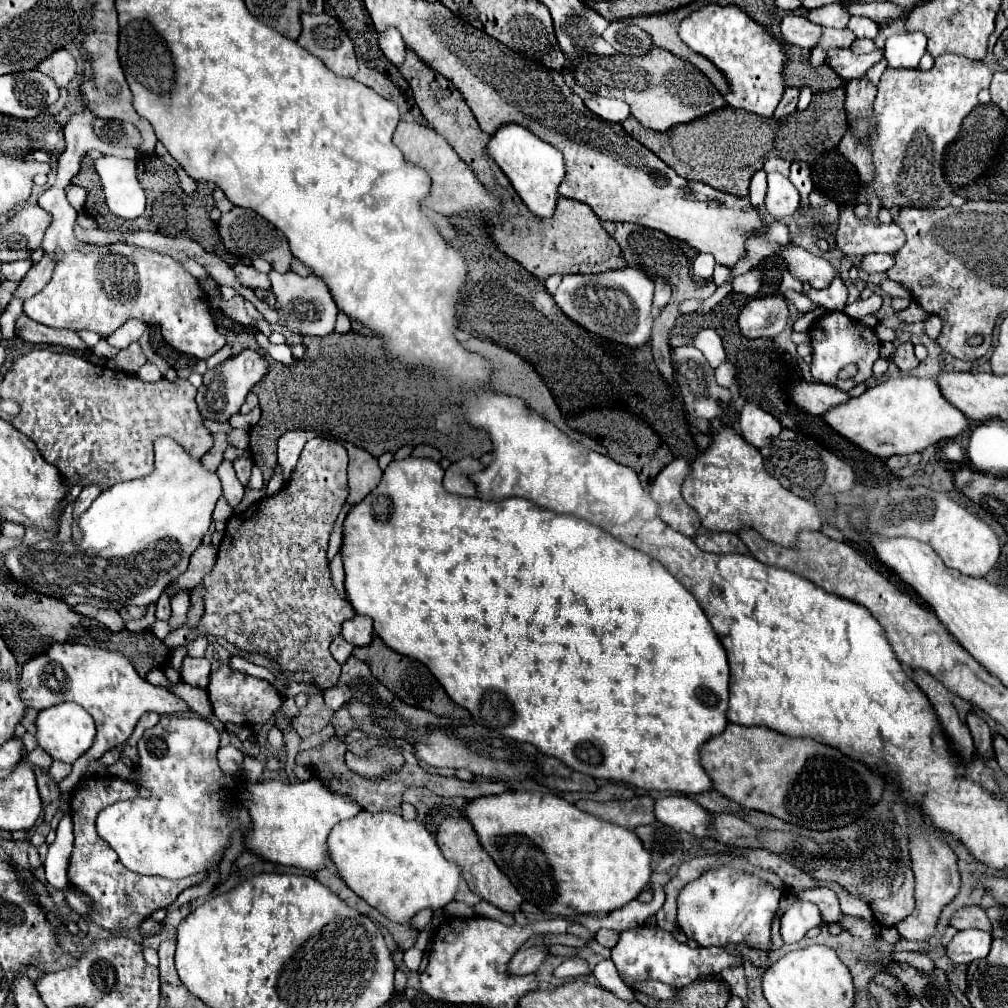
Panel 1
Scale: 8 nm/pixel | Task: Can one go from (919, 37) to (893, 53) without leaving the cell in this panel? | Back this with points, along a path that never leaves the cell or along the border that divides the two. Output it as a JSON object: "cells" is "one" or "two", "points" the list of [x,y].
{"cells":"one","points":[[919,45]]}

